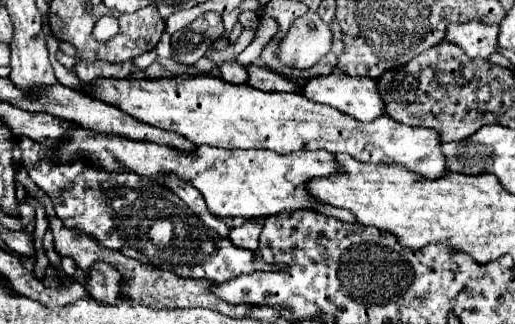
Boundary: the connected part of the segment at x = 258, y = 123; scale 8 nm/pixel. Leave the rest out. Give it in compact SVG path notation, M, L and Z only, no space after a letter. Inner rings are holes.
M211 74L159 80L99 78L91 82L91 90L87 92L129 112L137 120L145 120L145 124L173 130L197 146L267 148L281 154L325 148L329 152L347 152L361 162L405 164L425 178L441 178L449 172L445 154L441 152L441 136L435 130L405 126L391 120L391 116L363 124L331 106L311 102L303 94L263 92L247 84L229 84Z

